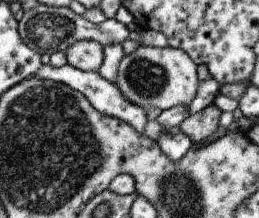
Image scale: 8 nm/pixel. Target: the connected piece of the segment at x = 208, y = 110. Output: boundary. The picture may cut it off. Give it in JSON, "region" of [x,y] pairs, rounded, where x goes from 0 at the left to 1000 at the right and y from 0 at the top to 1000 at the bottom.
{"region":[[[819,472],[749,528],[722,532],[691,569],[691,592],[745,656],[784,656],[784,647],[799,647],[838,601],[853,518],[853,500]]]}

